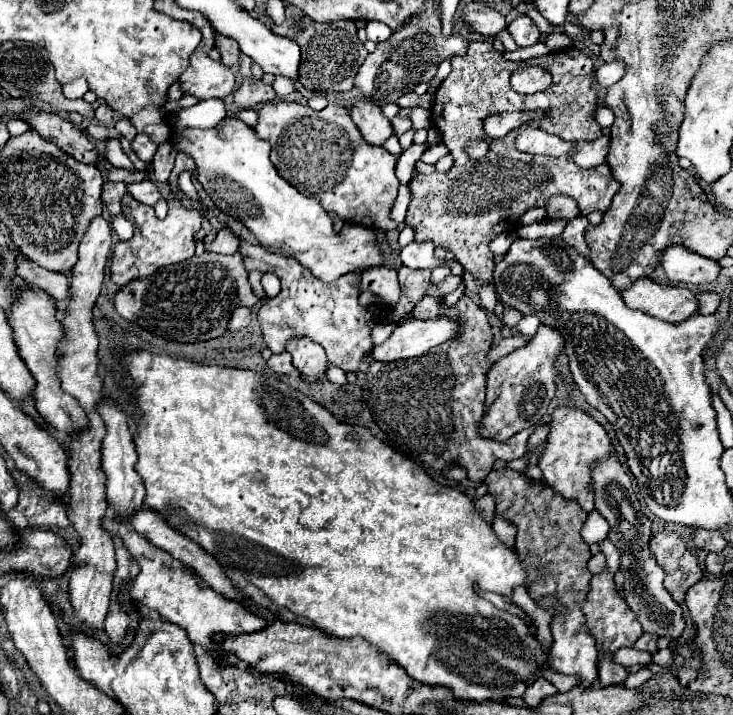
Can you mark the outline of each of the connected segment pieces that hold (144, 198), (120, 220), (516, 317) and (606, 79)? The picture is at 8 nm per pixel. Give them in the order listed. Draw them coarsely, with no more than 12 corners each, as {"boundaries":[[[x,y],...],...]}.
{"boundaries":[[[152,180],[128,186],[128,192],[142,204],[154,206],[162,192]],[[126,216],[112,218],[120,240],[132,238],[132,224]],[[514,308],[504,310],[504,322],[516,332],[522,314]],[[604,62],[596,70],[602,88],[612,86],[624,76],[624,64]]]}

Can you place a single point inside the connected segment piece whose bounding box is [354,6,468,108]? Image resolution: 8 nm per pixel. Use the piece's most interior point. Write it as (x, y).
(411, 55)

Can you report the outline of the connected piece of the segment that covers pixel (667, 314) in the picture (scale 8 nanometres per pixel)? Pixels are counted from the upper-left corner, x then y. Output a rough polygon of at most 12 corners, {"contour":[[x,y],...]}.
{"contour":[[636,280],[622,292],[628,308],[680,324],[698,312],[682,286]]}

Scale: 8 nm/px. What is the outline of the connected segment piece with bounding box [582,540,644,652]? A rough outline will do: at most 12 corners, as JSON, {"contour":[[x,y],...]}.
{"contour":[[600,544],[608,572],[592,578],[582,604],[598,650],[616,652],[642,636],[616,594],[620,550]]}

